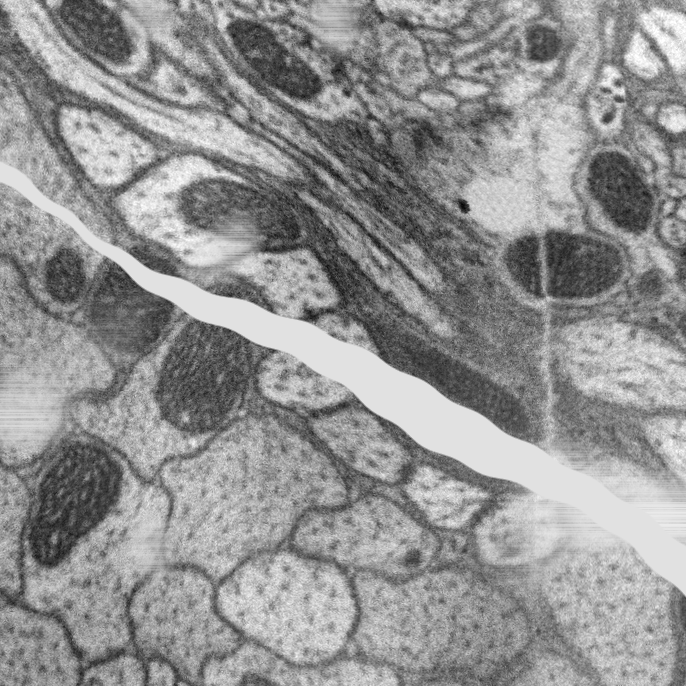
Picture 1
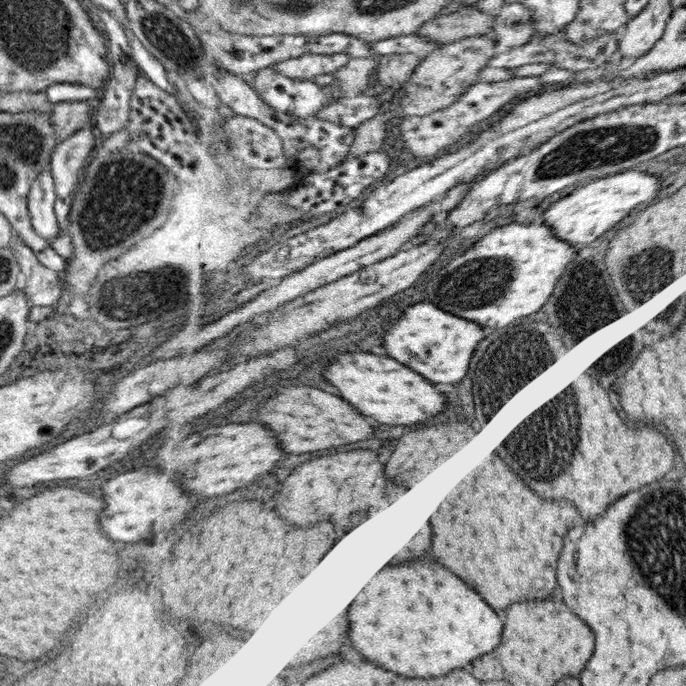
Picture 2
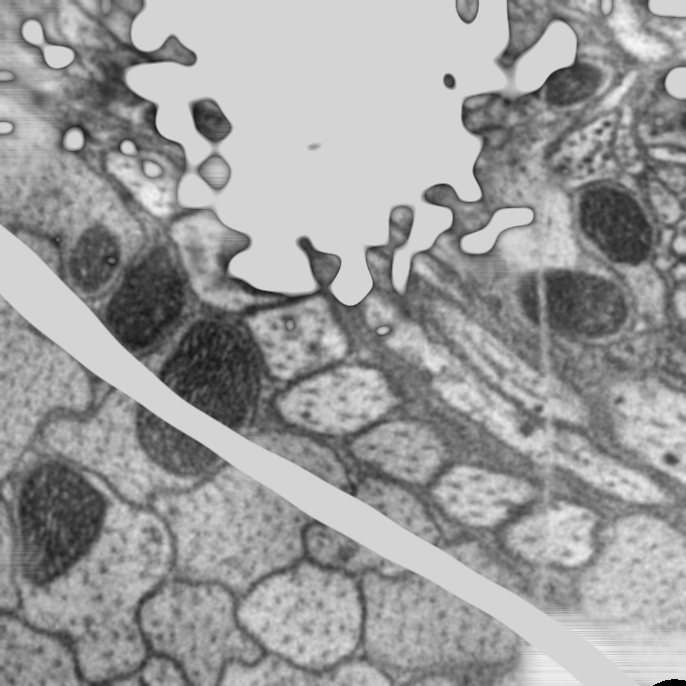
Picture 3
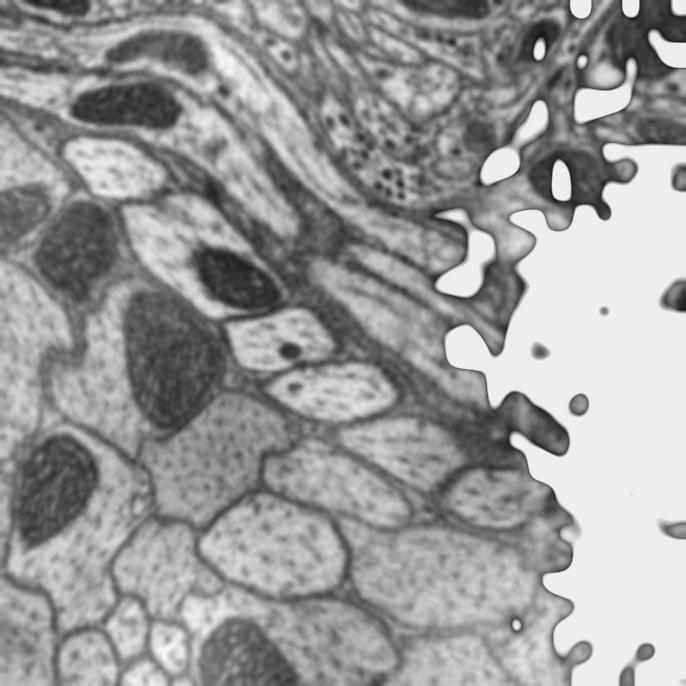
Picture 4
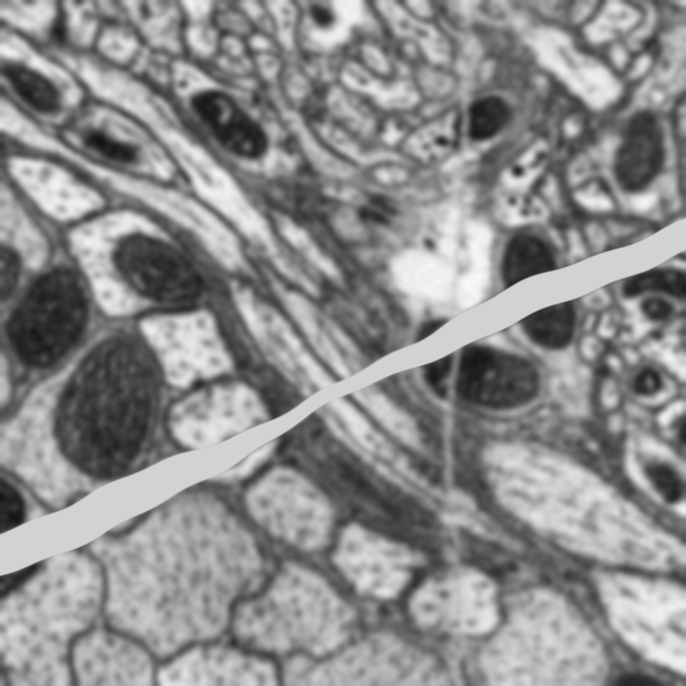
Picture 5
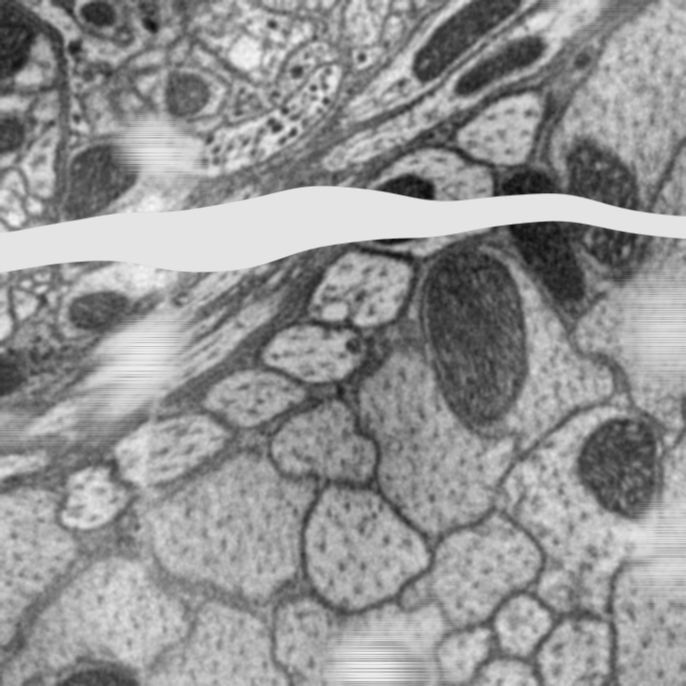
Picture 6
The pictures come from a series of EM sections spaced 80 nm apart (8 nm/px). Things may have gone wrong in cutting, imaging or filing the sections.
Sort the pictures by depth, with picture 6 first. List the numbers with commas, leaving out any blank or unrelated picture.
6, 4, 2, 3, 5, 1

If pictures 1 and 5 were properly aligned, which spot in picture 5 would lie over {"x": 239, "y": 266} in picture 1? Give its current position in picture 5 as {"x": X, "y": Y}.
{"x": 131, "y": 321}

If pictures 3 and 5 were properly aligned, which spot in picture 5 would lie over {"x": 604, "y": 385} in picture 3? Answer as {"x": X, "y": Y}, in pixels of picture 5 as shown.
{"x": 508, "y": 453}

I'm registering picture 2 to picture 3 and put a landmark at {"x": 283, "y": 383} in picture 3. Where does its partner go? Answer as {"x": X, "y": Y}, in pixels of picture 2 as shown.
{"x": 452, "y": 385}

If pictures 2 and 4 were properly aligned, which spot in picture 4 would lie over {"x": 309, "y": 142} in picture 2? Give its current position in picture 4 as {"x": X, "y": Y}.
{"x": 407, "y": 130}

